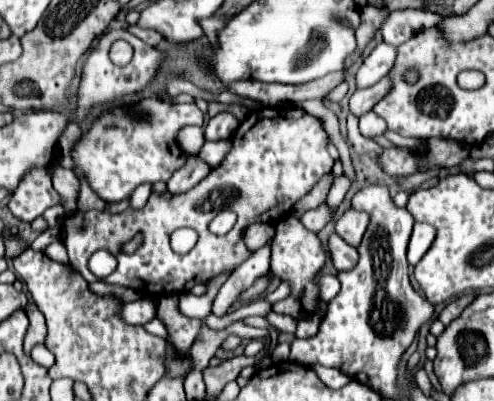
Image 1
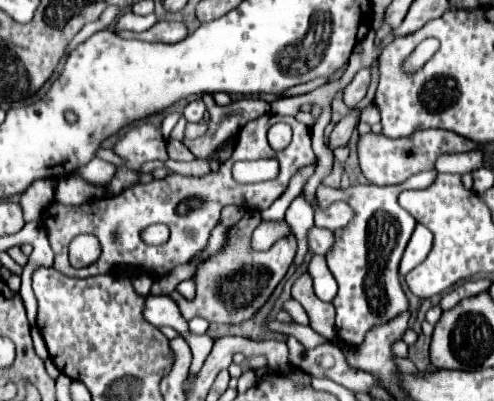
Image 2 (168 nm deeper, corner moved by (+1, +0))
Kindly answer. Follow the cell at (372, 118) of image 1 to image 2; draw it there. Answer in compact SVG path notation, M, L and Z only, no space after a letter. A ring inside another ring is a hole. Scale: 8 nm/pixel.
M370 104L370 106L366 106L364 110L362 110L362 114L360 114L360 122L366 122L366 124L376 124L376 122L380 122L380 114L378 114L378 108L374 106L374 104Z

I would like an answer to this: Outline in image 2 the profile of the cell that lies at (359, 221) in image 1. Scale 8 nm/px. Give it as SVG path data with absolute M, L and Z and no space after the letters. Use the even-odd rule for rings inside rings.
M336 202L326 210L316 210L316 226L326 228L326 230L338 230L338 228L346 228L346 224L350 224L350 218L354 218L354 210L346 204L346 202Z

